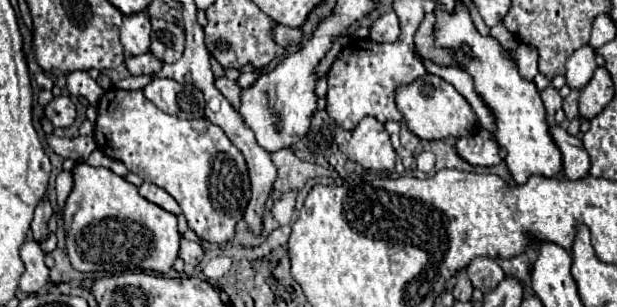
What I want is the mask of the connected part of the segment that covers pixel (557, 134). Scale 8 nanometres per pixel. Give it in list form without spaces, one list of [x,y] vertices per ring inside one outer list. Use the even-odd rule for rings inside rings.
[[[557,125],[551,127],[551,135],[563,153],[563,175],[571,181],[589,177],[591,159],[589,159],[589,153],[585,151],[583,143],[577,137],[571,137],[565,129],[561,129]]]

